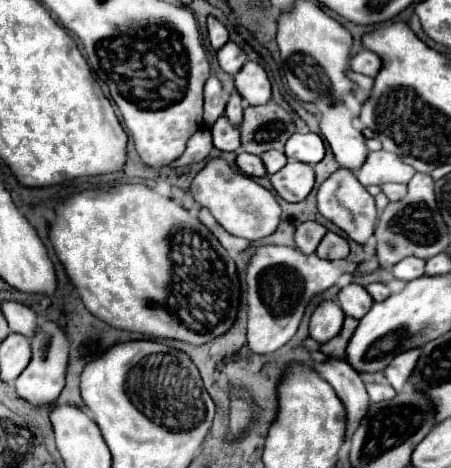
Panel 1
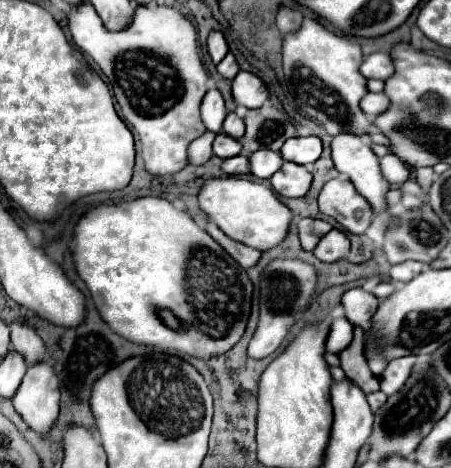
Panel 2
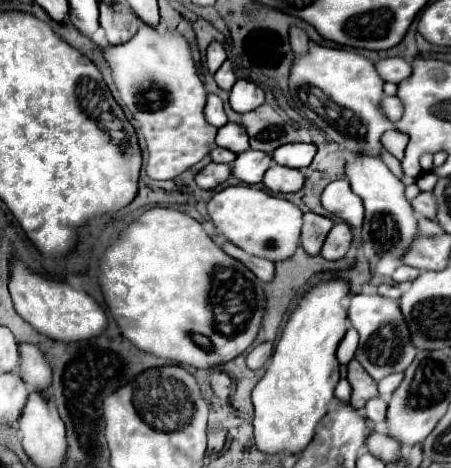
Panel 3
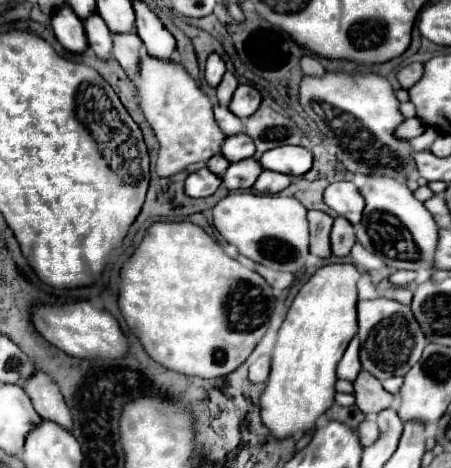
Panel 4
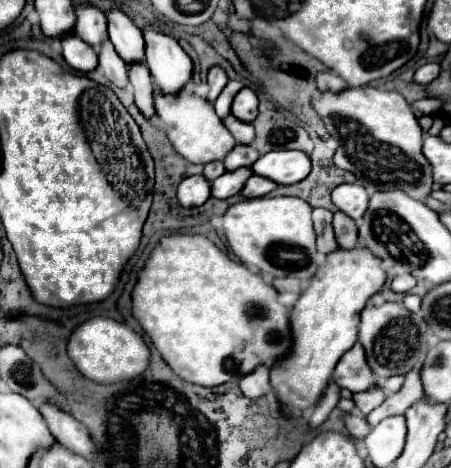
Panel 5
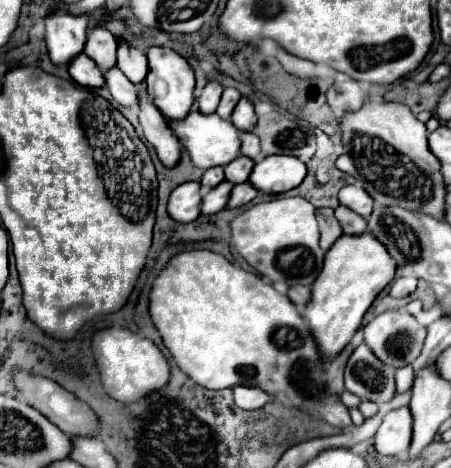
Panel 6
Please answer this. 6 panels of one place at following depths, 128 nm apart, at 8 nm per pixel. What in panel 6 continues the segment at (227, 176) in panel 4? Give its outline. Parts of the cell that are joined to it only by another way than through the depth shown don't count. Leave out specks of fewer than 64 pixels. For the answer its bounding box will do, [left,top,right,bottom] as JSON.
[200,180,234,216]

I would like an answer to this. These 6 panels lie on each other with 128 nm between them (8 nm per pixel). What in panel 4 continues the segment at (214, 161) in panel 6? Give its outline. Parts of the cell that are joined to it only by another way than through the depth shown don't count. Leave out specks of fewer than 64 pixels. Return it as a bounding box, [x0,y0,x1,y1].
[134,52,226,178]

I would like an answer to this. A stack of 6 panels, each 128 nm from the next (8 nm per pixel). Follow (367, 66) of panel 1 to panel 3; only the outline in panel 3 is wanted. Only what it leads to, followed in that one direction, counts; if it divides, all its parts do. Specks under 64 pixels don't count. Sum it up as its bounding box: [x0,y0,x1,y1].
[376,58,412,84]

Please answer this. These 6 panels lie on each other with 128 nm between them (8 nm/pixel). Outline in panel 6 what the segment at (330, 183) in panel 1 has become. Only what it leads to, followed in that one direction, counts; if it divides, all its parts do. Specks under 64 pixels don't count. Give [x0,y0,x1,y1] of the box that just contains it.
[338,186,374,218]

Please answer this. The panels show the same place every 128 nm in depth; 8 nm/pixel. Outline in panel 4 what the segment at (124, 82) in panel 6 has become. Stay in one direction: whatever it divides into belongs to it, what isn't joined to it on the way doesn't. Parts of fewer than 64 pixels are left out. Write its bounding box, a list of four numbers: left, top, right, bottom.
[84,14,112,62]

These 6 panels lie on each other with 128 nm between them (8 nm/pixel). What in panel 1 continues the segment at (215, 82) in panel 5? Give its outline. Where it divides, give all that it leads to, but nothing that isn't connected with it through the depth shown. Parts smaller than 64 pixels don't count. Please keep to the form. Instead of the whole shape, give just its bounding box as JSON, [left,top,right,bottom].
[208,18,228,50]

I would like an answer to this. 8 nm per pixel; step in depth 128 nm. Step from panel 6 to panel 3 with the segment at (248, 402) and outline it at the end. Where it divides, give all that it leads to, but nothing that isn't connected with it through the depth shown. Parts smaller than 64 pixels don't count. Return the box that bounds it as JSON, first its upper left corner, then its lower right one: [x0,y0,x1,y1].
[246,342,274,370]

